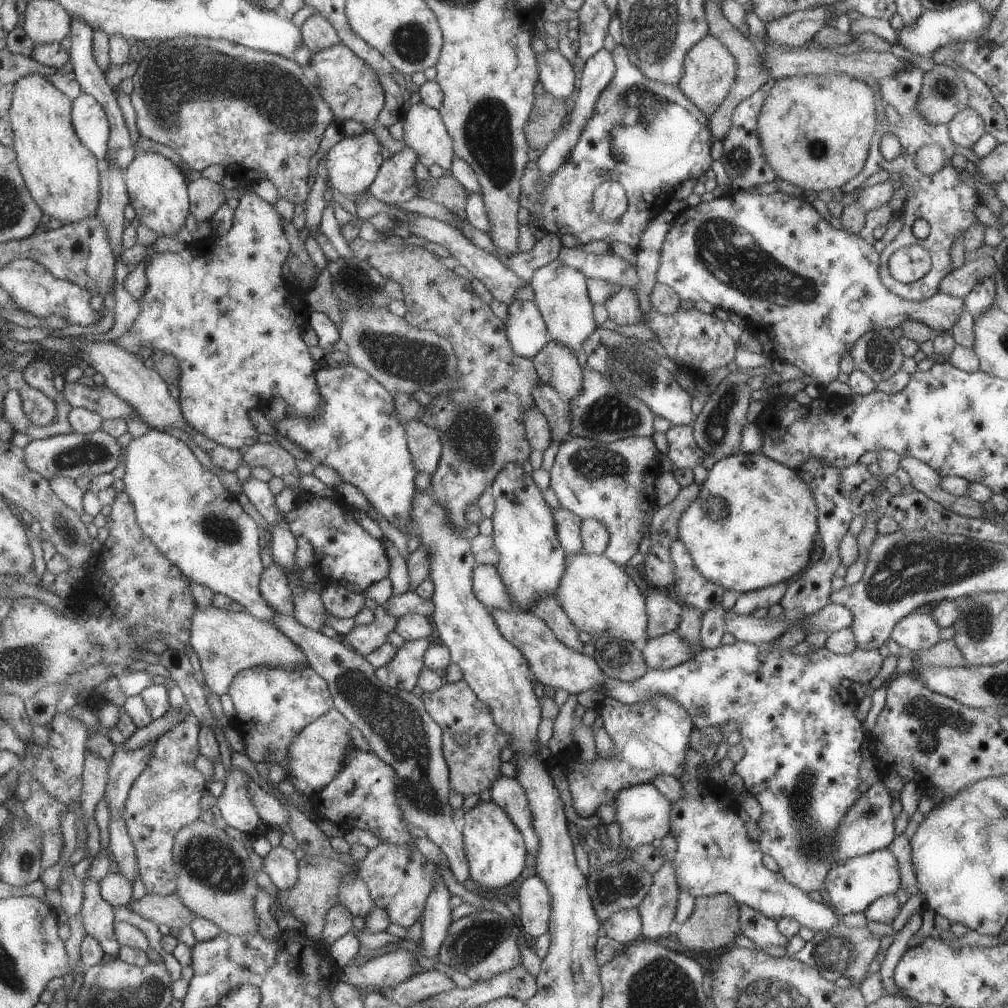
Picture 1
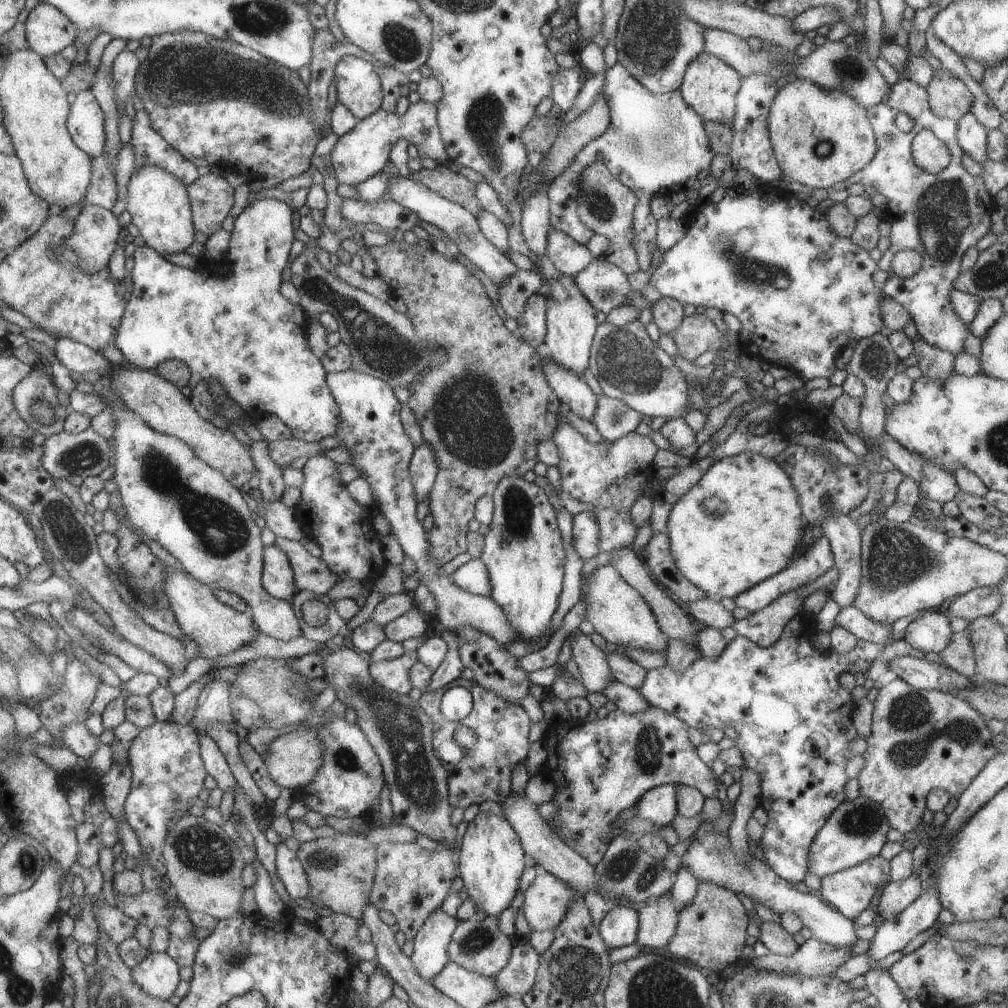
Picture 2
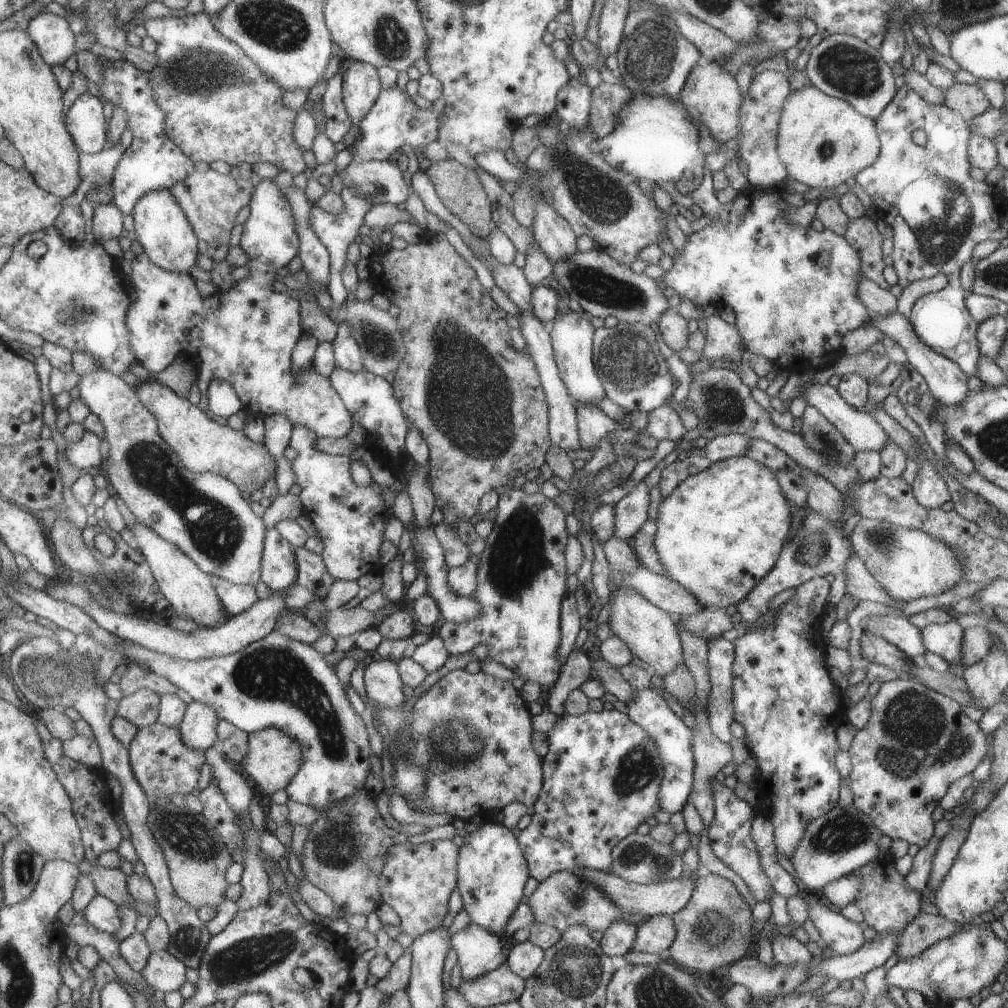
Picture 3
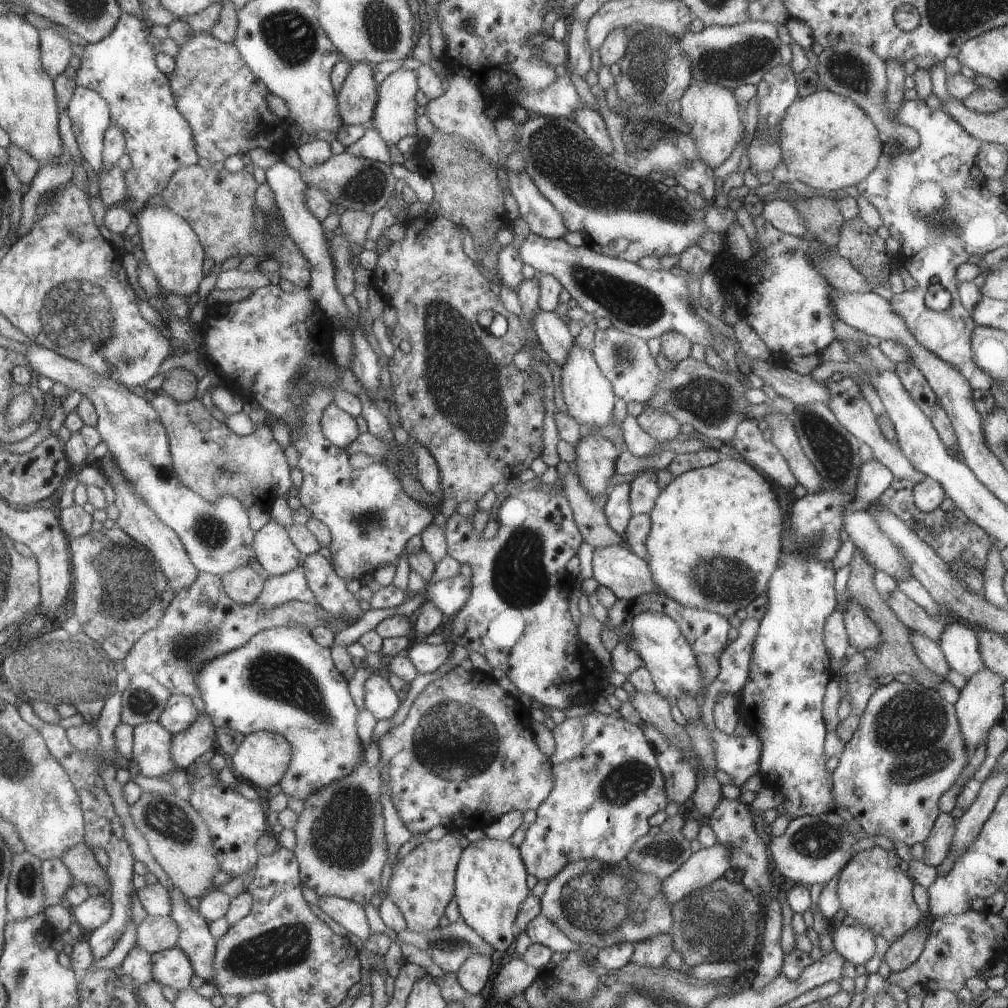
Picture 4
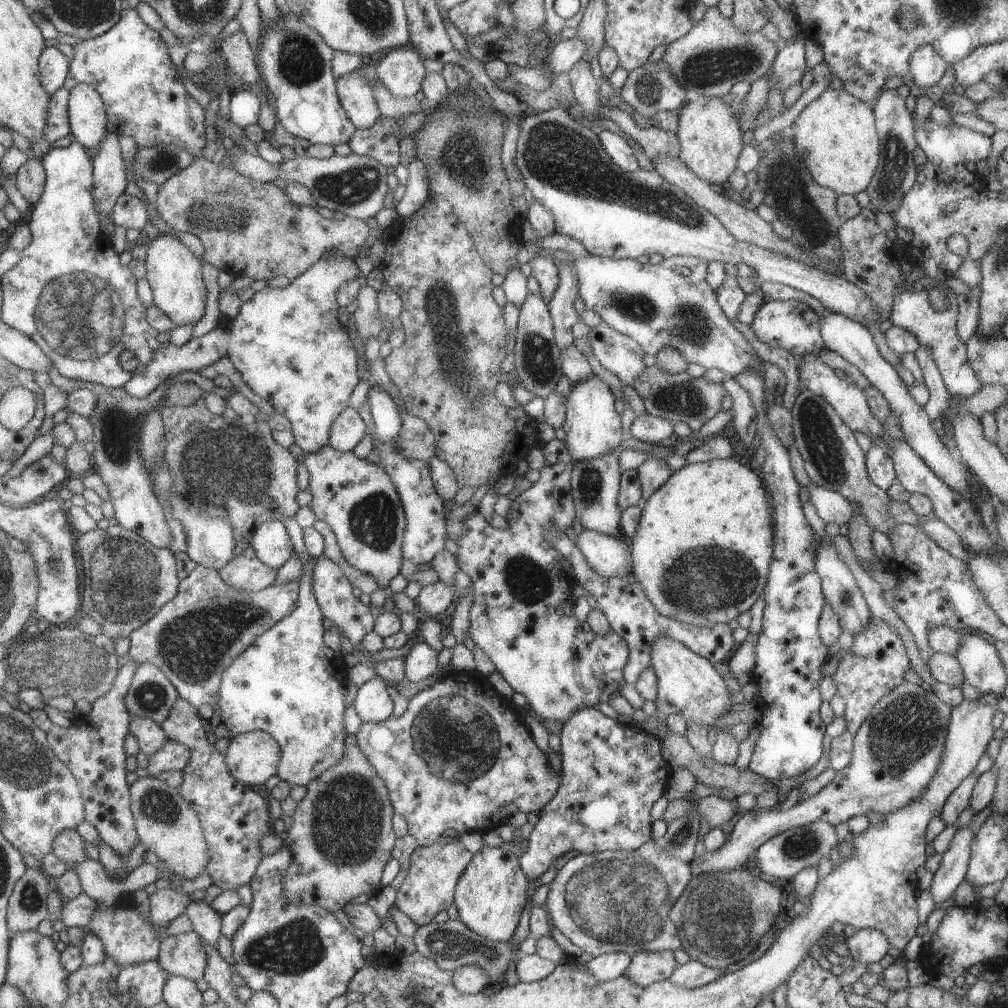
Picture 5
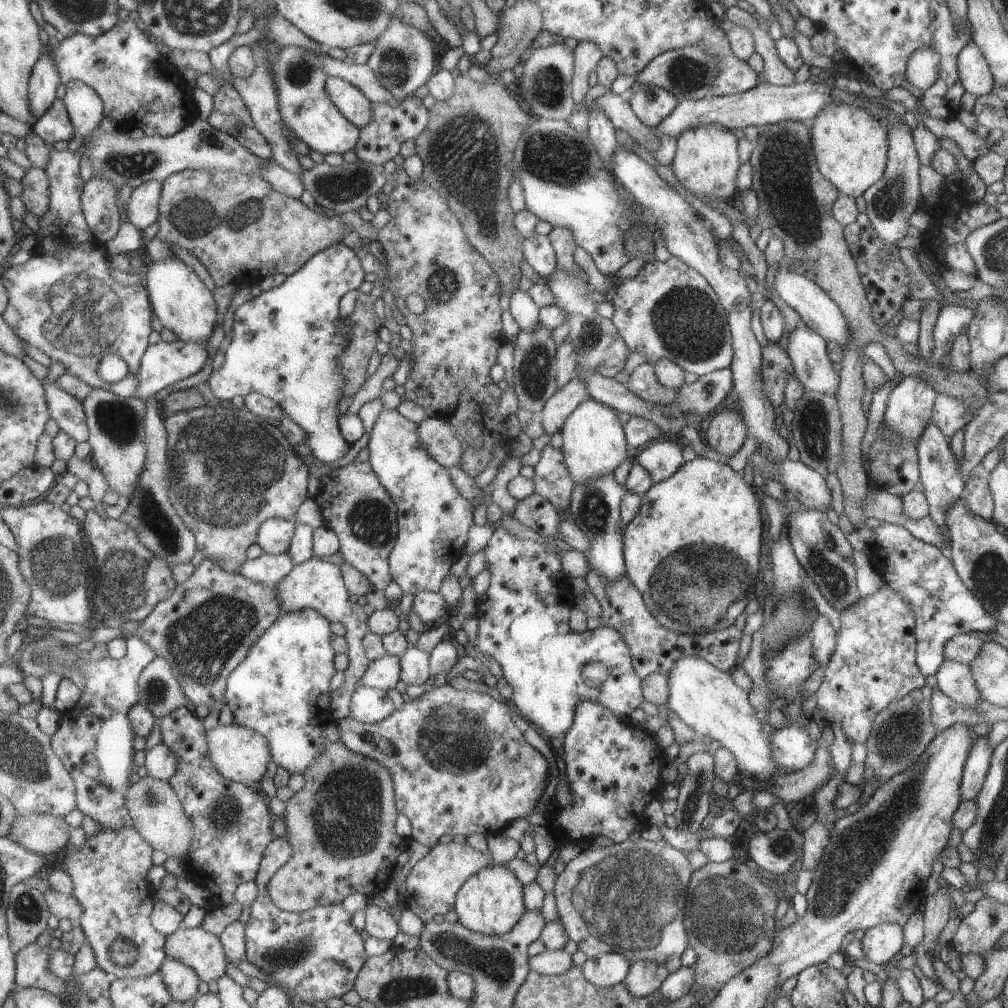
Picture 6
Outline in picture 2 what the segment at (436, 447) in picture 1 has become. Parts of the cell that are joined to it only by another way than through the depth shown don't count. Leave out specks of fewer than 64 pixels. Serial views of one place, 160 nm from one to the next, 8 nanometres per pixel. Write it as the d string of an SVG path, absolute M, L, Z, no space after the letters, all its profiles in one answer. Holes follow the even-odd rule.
M425 442L418 444L412 452L408 471L416 494L416 502L428 496L436 477L437 463L434 450Z

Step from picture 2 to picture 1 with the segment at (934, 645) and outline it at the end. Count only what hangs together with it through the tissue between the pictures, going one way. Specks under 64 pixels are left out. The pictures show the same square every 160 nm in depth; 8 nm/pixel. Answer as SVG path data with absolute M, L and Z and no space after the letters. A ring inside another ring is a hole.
M911 612L901 618L893 628L890 638L909 651L917 652L931 648L940 641L939 626L929 614Z

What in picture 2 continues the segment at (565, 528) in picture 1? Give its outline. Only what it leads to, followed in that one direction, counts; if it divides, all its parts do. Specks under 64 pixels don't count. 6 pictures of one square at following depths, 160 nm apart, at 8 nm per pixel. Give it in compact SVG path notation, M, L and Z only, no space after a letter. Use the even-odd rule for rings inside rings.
M581 508L572 515L572 547L583 559L590 559L600 552L598 528L592 509Z

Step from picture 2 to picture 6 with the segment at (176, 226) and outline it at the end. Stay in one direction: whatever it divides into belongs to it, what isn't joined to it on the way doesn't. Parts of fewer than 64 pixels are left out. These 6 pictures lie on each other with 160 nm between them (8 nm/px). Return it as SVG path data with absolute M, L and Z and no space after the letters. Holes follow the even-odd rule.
M172 255L168 259L153 262L146 276L146 287L150 292L154 314L163 326L174 332L182 341L195 341L204 346L218 316L211 291L197 278L197 272Z

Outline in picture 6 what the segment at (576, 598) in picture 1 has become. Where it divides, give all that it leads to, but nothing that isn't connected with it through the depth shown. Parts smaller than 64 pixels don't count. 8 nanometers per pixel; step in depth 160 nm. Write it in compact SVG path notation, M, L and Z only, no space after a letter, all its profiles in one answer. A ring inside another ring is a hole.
M683 655L673 662L667 682L666 708L692 728L698 737L717 740L726 748L734 756L739 773L754 776L761 782L779 775L770 757L770 738L761 734L761 725L749 704L748 693L733 682L729 672L720 671L698 656Z

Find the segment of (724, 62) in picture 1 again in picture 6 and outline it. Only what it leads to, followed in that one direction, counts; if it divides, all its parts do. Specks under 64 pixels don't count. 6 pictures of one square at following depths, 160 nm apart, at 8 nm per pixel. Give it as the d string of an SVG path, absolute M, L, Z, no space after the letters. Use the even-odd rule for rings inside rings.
M699 125L686 128L676 138L676 151L670 168L685 190L703 202L711 199L727 200L736 188L736 172L739 168L737 138L730 129L715 125Z

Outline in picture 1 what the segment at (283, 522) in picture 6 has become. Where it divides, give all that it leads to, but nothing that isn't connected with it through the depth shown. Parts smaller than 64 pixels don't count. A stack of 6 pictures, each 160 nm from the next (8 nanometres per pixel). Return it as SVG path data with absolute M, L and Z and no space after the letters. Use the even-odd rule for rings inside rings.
M271 564L263 570L260 581L260 594L267 604L281 615L291 615L293 611L290 582L279 564Z

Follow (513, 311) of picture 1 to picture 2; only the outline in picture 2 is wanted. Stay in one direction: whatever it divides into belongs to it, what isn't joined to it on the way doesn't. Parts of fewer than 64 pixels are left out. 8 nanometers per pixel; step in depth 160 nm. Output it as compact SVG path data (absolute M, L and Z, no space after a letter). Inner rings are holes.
M533 294L527 297L524 311L522 316L519 315L519 318L516 320L517 328L515 333L518 338L524 340L532 349L537 348L539 344L544 342L544 336L546 333L545 326L545 299L543 295Z

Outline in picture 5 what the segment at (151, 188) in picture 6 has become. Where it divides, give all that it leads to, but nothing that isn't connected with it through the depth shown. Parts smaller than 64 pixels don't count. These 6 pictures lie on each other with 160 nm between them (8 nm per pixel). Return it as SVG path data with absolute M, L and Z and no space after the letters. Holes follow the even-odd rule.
M123 194L115 203L109 218L115 225L123 226L125 229L137 229L143 233L145 224L149 223L149 214L145 202L133 195Z

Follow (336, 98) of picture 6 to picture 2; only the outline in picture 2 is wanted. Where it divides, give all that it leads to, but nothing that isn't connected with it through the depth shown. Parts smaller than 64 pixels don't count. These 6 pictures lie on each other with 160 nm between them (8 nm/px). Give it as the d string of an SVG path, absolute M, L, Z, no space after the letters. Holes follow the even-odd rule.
M343 55L334 68L337 102L358 120L373 114L382 103L381 85L373 67L359 57Z

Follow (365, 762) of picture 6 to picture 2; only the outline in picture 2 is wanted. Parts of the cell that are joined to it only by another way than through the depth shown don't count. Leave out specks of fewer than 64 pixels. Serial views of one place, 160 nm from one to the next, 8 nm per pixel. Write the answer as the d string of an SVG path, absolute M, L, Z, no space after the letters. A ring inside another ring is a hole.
M337 833L335 839L320 838L311 842L301 843L296 855L302 864L309 885L306 898L319 907L326 906L333 913L350 916L359 922L365 903L369 903L368 894L373 886L376 867L375 845L356 833Z

